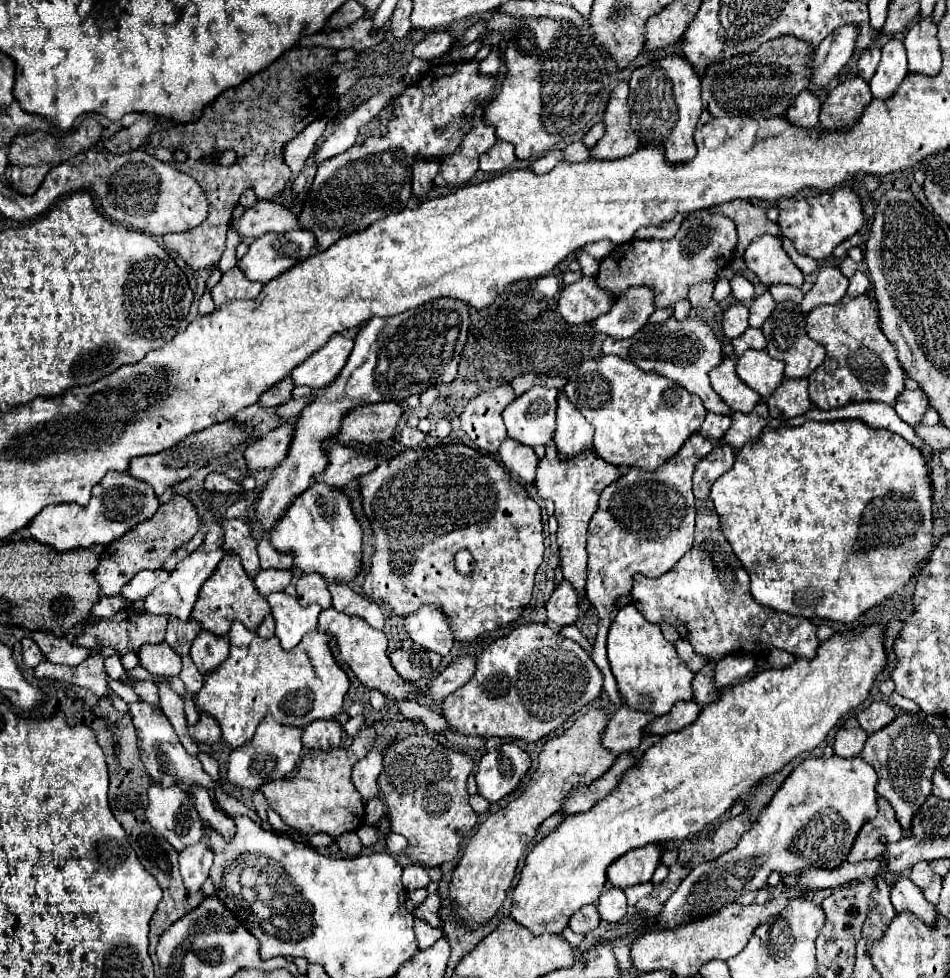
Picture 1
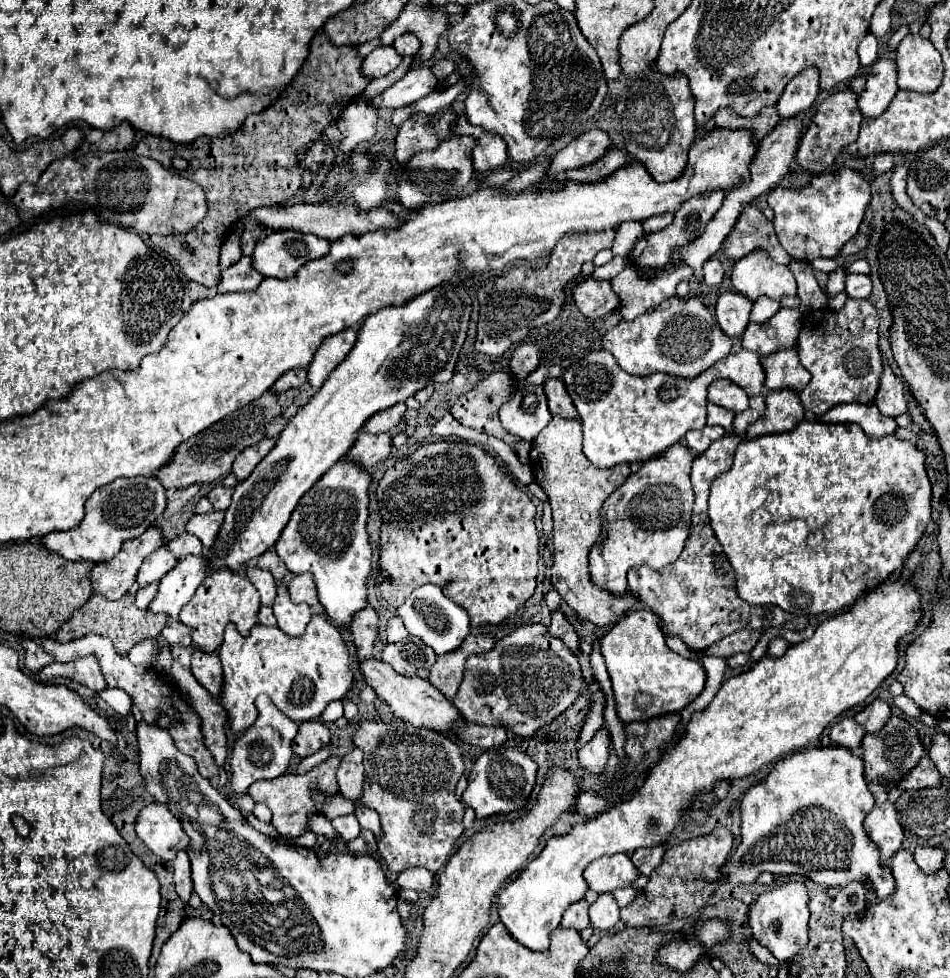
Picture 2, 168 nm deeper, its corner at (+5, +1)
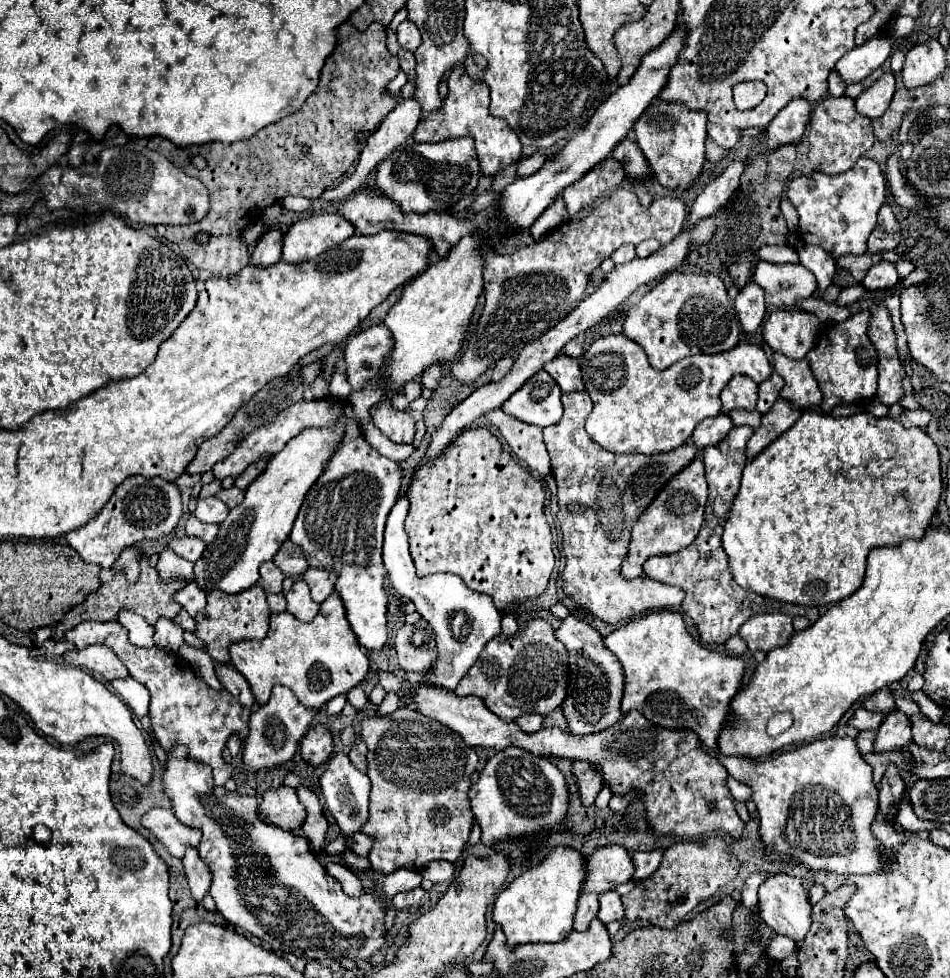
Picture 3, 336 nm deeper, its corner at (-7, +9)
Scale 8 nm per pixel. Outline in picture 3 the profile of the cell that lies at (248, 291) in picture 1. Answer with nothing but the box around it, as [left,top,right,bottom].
[251,229,283,267]

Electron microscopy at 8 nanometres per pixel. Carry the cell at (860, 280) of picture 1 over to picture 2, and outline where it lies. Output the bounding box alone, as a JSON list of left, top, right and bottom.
[845,275,871,299]

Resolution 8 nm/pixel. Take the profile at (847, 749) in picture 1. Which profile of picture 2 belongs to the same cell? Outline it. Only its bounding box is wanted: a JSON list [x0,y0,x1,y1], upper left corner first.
[829,717,865,749]

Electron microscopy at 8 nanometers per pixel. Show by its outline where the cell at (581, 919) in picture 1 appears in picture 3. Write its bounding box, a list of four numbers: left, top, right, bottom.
[573,893,599,931]

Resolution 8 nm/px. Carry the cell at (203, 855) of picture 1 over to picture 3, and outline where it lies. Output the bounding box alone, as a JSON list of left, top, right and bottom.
[183,847,211,901]

